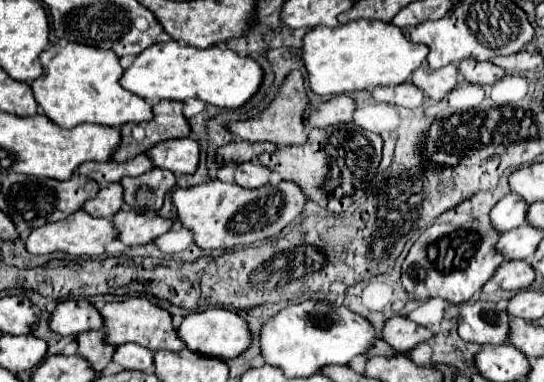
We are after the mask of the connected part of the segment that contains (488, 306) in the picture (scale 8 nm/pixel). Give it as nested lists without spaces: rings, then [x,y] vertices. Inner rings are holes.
[[[493,302],[465,304],[459,314],[459,336],[475,344],[505,344],[509,338],[509,314]]]

